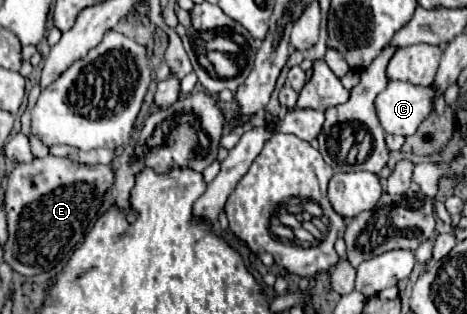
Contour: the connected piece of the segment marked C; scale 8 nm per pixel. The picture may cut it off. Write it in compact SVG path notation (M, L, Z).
M392 81L378 93L374 107L384 133L414 135L418 125L432 111L434 91L430 87L416 87L402 81Z

